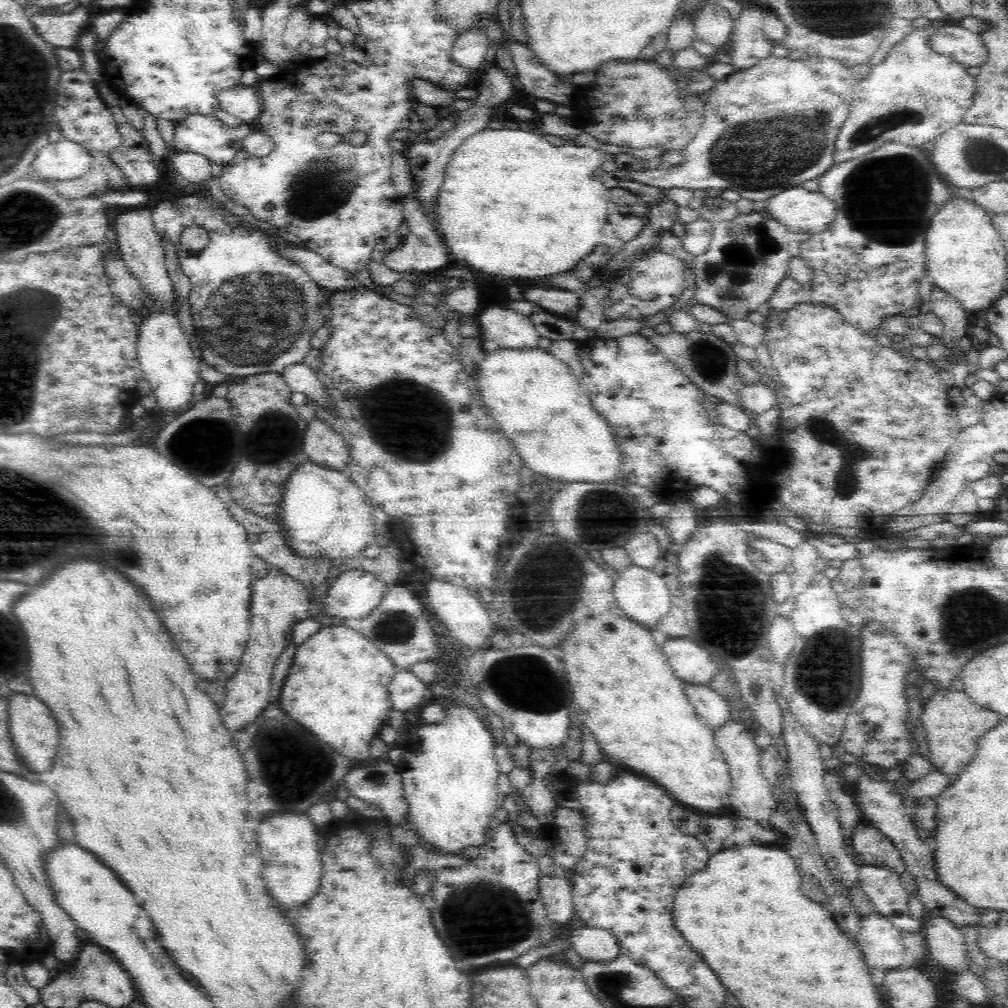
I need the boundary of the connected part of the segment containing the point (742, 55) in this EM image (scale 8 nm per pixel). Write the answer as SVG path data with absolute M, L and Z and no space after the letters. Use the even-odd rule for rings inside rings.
M742 2L740 16L735 20L731 40L724 50L732 59L735 71L751 68L772 55L774 46L766 39L763 26L763 6Z

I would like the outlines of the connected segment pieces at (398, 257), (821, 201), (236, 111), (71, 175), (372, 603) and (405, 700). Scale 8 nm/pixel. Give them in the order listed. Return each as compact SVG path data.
M411 195L404 197L401 203L403 204L402 211L404 211L405 222L409 226L409 233L402 239L397 249L387 252L384 264L405 276L413 276L414 271L424 272L447 268L452 263L448 247L444 244L441 233L434 229L428 215L422 211L421 204Z
M790 188L768 200L766 217L786 225L793 234L820 232L834 220L836 204L820 192Z
M259 82L253 85L238 85L218 92L218 108L240 118L248 124L260 116L263 100L259 92Z
M58 140L44 146L32 163L32 176L54 180L75 179L90 170L96 155L73 140Z
M352 569L352 570L346 571L342 574L340 574L340 576L338 576L338 578L336 578L334 584L331 583L331 587L329 588L329 591L327 592L327 597L324 599L325 610L320 610L320 611L328 612L328 614L331 614L332 616L336 616L336 618L344 618L348 621L351 619L364 618L364 617L368 616L381 603L381 600L384 598L385 592L389 589L389 587L390 587L389 584L382 582L376 575L372 574L371 572L358 570L358 569Z
M398 670L389 685L393 710L408 711L429 699L432 693L426 685L412 671Z

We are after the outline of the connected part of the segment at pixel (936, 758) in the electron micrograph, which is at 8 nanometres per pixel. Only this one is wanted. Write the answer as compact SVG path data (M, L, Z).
M938 691L924 706L922 713L923 728L928 740L929 762L934 765L936 771L944 775L958 776L967 770L974 754L979 746L981 735L994 728L1004 719L990 709L981 707L962 692Z

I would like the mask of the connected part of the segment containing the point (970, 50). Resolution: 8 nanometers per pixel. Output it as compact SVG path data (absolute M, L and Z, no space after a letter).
M946 25L930 39L930 42L936 52L951 57L955 62L968 68L982 67L988 62L988 51L981 39L981 35L973 33L967 28L962 28L962 25Z

